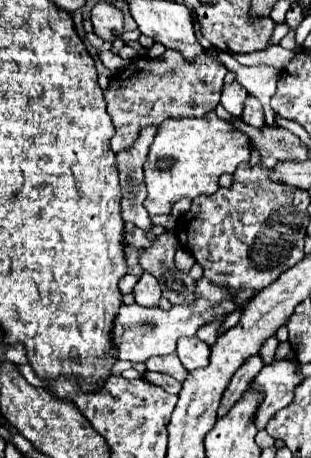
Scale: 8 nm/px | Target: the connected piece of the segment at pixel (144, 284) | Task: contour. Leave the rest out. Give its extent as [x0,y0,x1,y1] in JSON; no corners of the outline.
[134,272,162,308]

